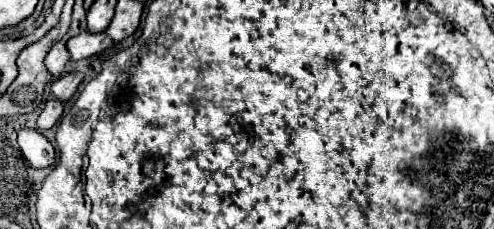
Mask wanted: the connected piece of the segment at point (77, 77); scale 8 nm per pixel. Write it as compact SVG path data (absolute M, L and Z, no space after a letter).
M81 71L67 73L67 75L59 77L57 81L53 81L53 85L51 85L51 95L53 95L53 97L59 97L61 101L67 101L67 99L71 99L71 95L77 91L77 87L81 85L81 81L83 81L83 73L81 73Z

